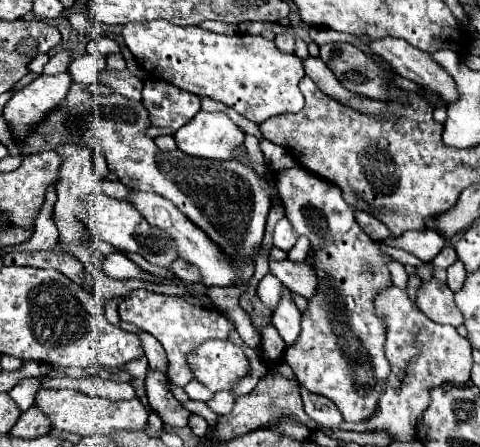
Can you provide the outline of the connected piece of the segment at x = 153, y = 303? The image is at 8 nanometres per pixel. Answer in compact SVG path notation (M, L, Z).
M136 289L128 297L124 297L118 303L118 315L122 321L140 325L144 331L148 331L162 343L170 361L168 379L178 387L184 387L192 379L192 371L186 365L186 355L206 339L228 339L228 333L234 329L234 325L218 311L200 309L190 305L184 297L162 295L150 289Z

